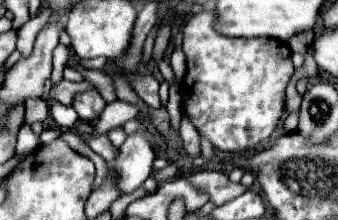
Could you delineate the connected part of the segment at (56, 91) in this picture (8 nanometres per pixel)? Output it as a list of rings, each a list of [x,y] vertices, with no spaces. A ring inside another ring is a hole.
[[[60,80],[58,84],[54,84],[50,88],[50,98],[52,100],[58,100],[58,102],[62,102],[62,104],[68,106],[68,104],[72,104],[72,98],[74,98],[76,92],[88,90],[88,88],[92,88],[92,84],[88,84],[88,82],[68,82],[68,80]]]

